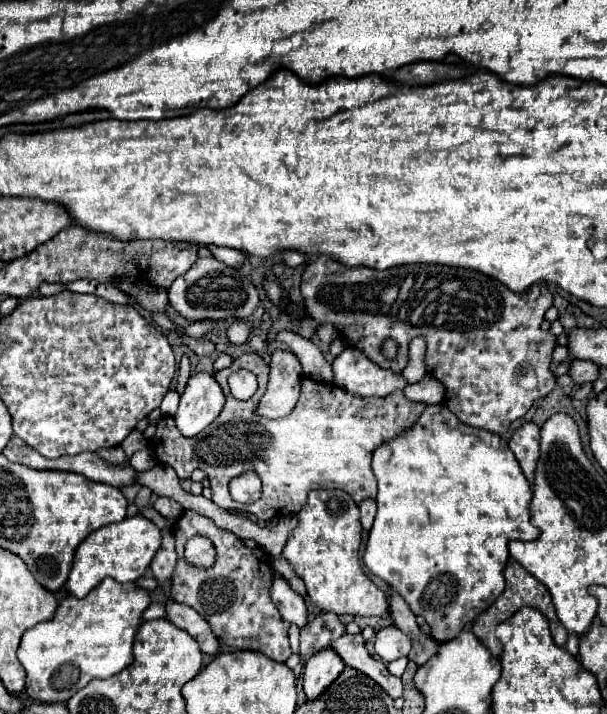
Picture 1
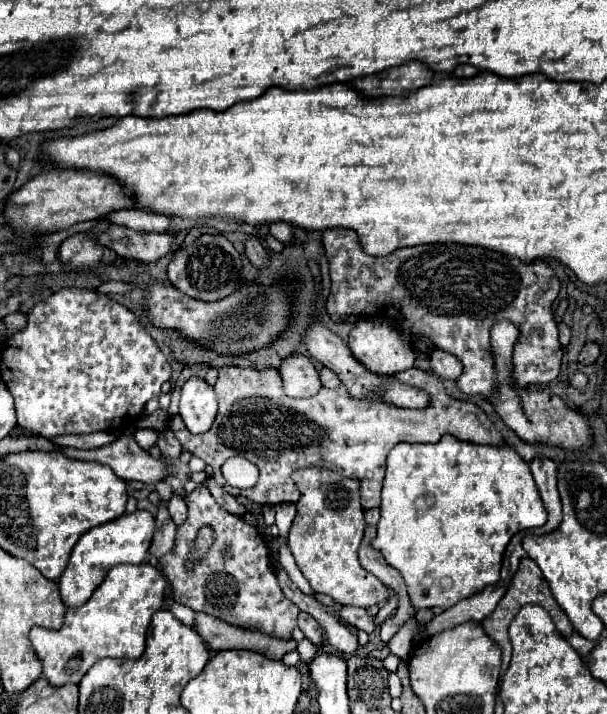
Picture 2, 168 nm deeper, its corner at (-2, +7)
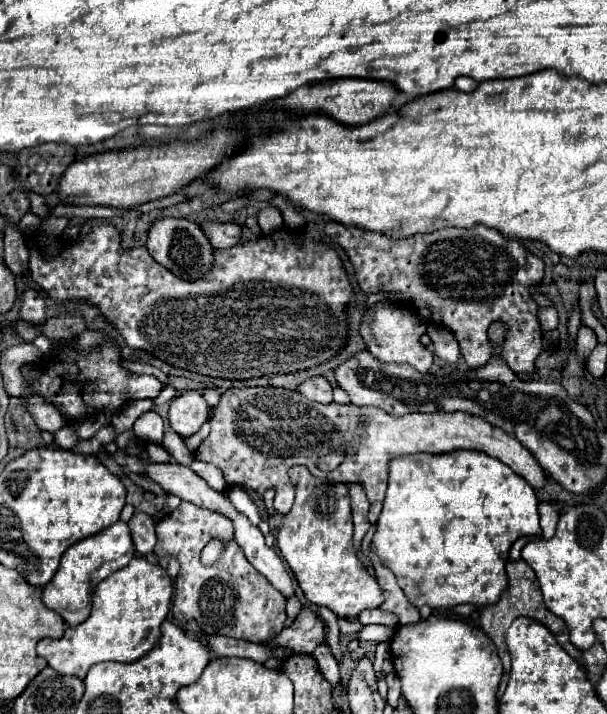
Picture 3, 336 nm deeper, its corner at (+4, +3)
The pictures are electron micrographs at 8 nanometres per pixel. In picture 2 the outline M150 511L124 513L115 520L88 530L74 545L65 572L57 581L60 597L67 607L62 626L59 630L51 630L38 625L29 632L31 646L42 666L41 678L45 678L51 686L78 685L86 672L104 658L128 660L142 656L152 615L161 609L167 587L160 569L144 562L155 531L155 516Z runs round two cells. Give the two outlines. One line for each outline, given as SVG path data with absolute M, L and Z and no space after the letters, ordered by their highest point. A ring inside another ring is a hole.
M136 510L88 530L72 549L65 572L57 581L60 597L66 607L81 606L90 599L100 586L108 571L120 564L138 565L145 563L155 531L155 516L148 510Z
M149 563L120 564L112 568L87 602L74 608L67 607L59 630L43 628L40 625L30 629L30 643L42 666L41 678L45 678L54 687L68 683L78 685L82 677L90 671L90 668L98 660L104 658L120 658L120 660L140 658L145 650L145 641L147 633L149 633L152 615L161 609L166 587L167 581L160 569Z

